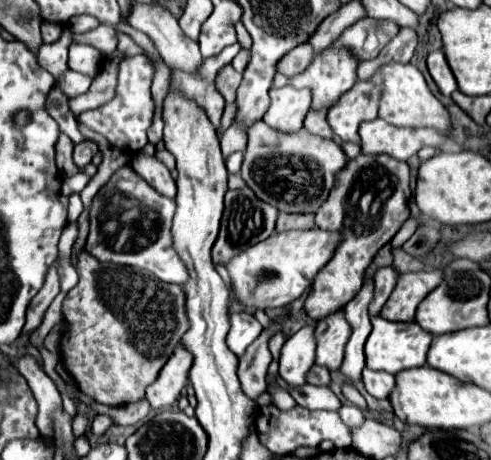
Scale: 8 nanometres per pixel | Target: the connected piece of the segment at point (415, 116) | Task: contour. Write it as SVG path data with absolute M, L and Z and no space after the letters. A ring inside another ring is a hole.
M387 63L379 67L375 73L381 77L381 101L379 101L379 117L385 121L391 121L393 125L401 127L413 127L413 125L423 125L423 127L435 127L441 133L449 131L449 113L441 105L441 101L429 91L425 77L421 71L411 65L411 63Z

